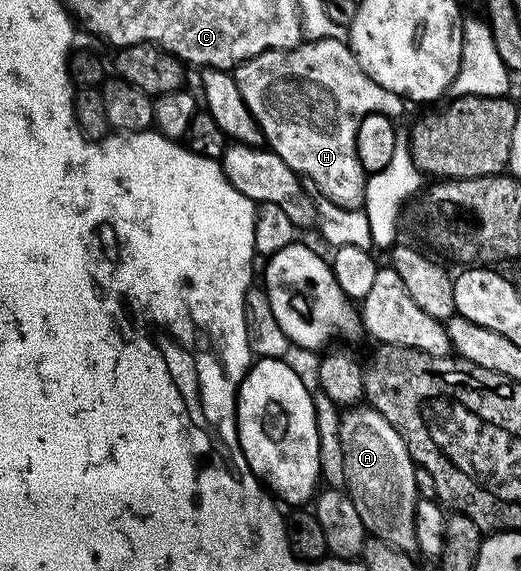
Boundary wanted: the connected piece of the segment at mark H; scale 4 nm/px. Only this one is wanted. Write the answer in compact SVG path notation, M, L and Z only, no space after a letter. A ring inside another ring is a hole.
M298 120L294 124L286 122L278 128L282 136L270 136L267 132L263 141L267 147L283 161L290 169L305 179L310 178L323 199L328 199L346 209L361 209L366 195L367 173L360 164L356 154L356 136L350 136L350 124L338 124L330 130L314 130L310 124ZM348 181L356 182L358 198L353 201L348 196Z

